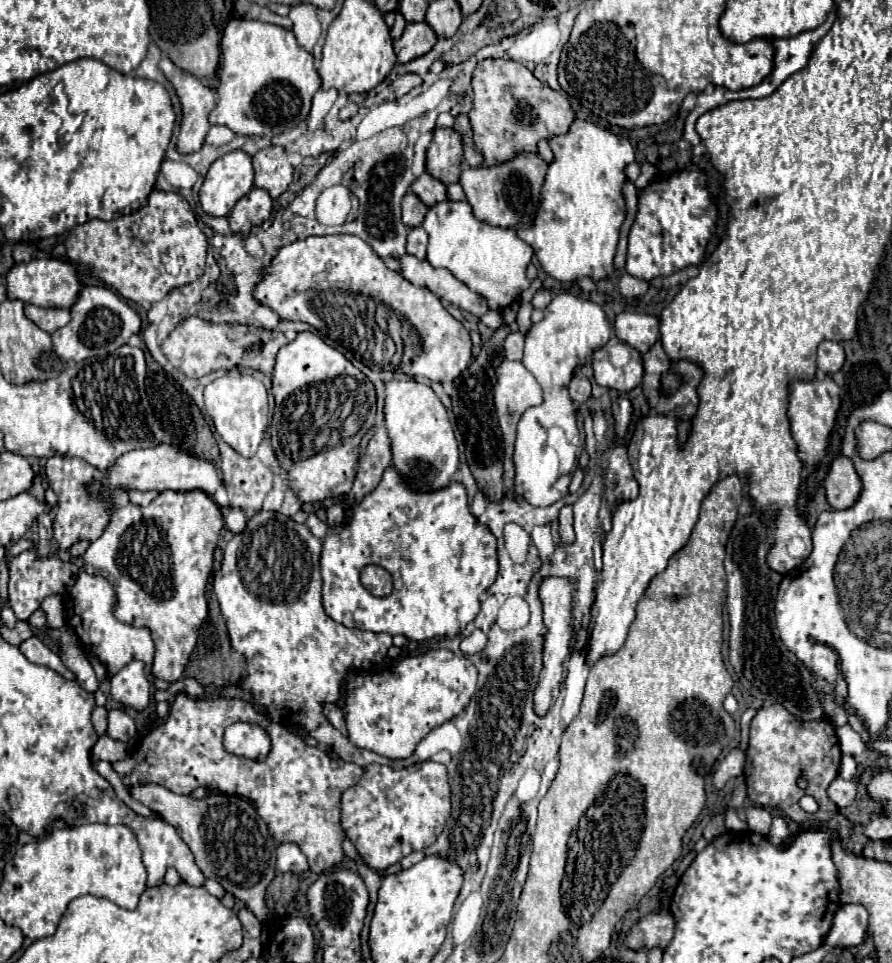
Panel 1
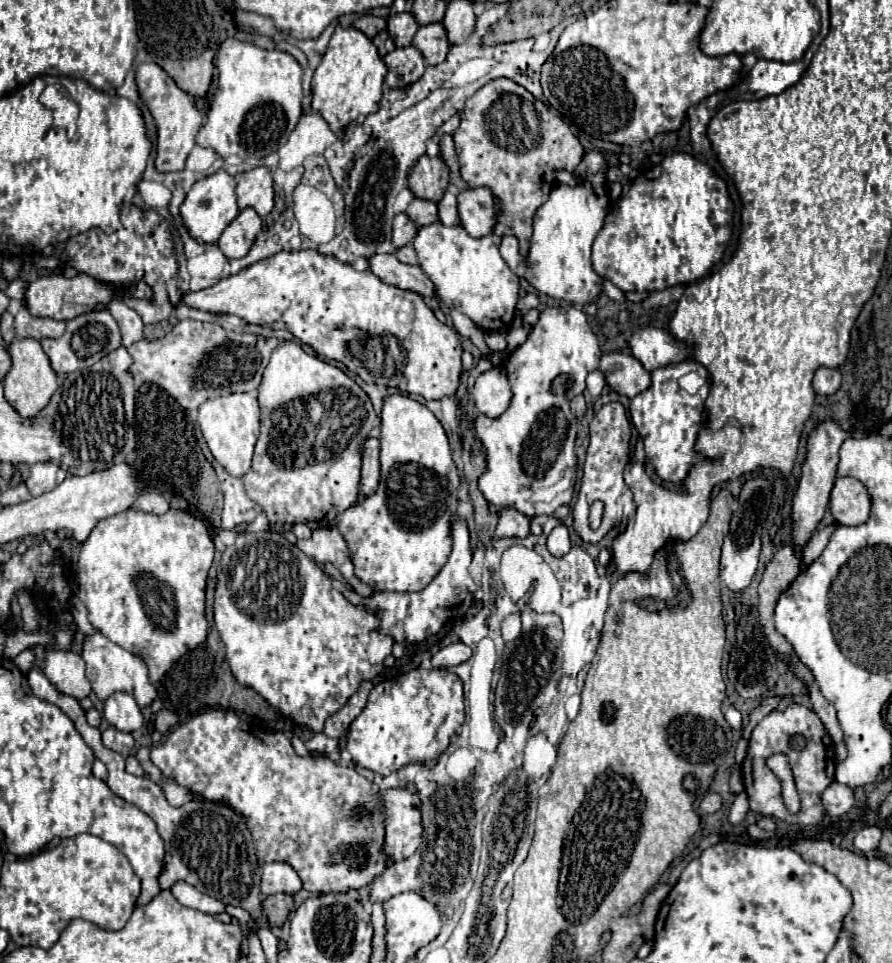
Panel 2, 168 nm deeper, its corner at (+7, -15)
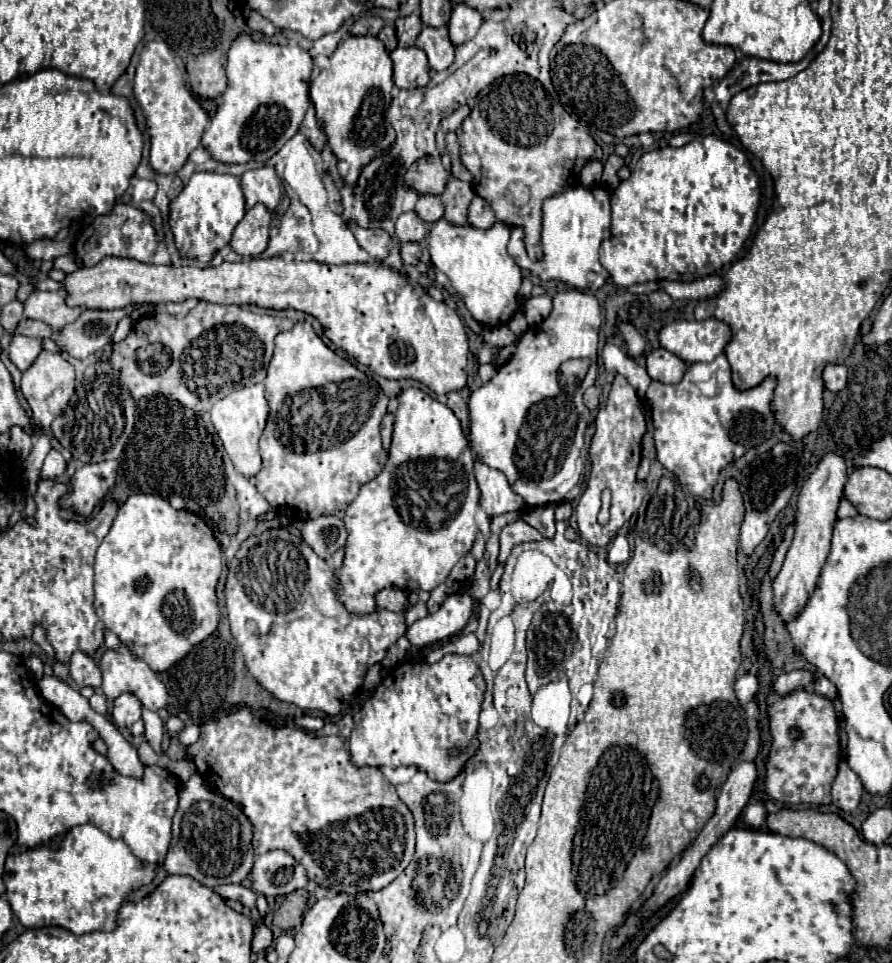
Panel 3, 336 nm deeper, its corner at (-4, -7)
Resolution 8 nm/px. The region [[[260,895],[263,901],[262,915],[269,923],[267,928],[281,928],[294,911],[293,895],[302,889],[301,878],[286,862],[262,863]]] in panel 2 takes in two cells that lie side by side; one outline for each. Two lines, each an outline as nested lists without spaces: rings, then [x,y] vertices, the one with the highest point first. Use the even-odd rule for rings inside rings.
[[[286,862],[262,863],[260,869],[261,898],[279,893],[294,895],[302,889],[301,878]]]
[[[279,893],[262,898],[262,915],[269,923],[267,928],[281,928],[294,911],[293,895]]]

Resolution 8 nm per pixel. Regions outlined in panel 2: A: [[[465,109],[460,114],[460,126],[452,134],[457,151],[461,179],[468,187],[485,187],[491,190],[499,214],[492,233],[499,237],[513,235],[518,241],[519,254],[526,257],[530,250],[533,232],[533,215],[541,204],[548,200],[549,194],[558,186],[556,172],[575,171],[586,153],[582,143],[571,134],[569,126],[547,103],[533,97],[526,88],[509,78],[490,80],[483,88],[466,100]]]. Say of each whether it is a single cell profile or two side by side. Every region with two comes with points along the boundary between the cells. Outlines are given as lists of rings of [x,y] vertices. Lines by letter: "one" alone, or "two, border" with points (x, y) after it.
A: one

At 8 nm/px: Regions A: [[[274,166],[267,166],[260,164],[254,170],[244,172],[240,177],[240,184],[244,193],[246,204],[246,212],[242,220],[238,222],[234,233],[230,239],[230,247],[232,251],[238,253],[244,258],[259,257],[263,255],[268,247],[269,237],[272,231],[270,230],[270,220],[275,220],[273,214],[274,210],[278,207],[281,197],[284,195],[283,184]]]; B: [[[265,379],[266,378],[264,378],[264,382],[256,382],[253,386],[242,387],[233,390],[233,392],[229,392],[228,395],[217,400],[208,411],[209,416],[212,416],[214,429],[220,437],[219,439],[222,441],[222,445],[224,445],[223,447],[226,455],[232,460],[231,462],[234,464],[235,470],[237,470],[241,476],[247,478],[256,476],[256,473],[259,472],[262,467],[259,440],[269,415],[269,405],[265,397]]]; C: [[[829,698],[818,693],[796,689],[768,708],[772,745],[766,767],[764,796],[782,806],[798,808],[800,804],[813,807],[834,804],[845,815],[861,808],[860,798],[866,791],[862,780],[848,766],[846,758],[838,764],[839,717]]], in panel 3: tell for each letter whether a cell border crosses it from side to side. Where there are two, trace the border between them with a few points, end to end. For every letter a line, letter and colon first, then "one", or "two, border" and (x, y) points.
A: two, border (247, 209), (255, 203), (261, 202), (272, 212)
B: one
C: two, border (839, 764), (835, 778), (830, 786), (831, 802)

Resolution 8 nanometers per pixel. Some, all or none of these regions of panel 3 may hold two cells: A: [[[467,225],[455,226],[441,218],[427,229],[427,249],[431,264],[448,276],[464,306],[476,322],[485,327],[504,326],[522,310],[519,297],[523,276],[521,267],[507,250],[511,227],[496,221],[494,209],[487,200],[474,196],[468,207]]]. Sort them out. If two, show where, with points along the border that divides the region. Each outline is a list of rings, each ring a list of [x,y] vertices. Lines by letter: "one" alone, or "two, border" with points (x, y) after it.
A: two, border (497, 221), (486, 228), (468, 224)

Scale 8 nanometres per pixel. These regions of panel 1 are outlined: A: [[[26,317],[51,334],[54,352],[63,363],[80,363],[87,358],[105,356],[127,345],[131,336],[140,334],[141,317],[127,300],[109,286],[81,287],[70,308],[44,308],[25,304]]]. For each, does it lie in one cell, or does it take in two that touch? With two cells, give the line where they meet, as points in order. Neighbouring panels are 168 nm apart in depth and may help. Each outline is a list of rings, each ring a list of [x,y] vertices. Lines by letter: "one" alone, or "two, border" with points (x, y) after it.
A: two, border (69, 308), (70, 317), (68, 322), (50, 333)

